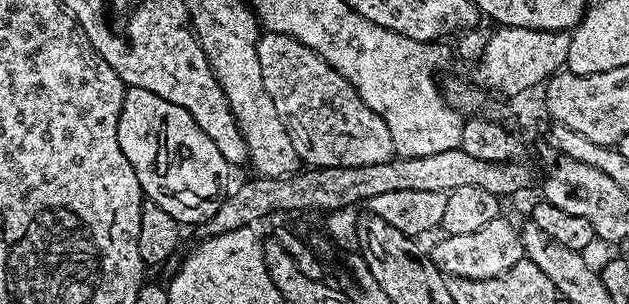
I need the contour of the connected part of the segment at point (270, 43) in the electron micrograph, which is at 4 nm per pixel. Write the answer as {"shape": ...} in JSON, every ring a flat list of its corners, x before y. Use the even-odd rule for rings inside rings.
{"shape":[[264,32,257,45,261,79,277,115,293,139,300,162,311,167,365,167,392,160,395,148,385,119,367,106,361,95,324,57,318,57,287,33]]}

